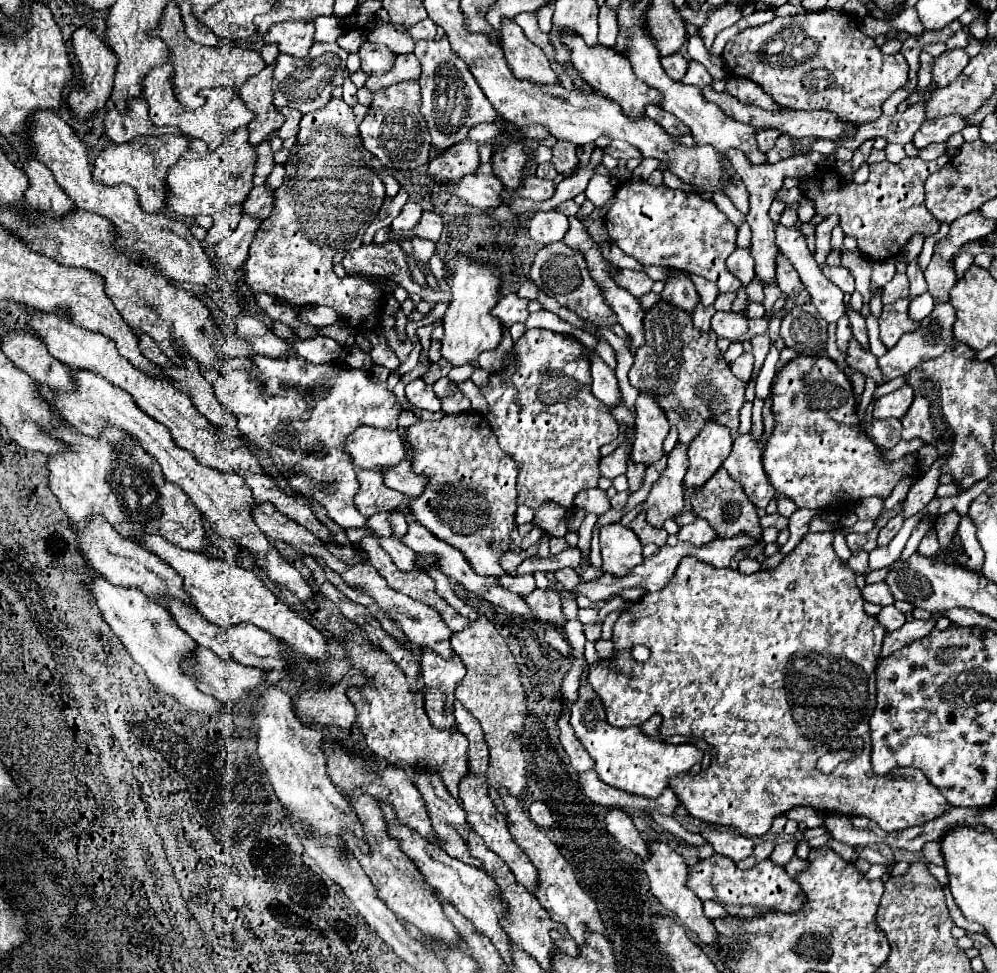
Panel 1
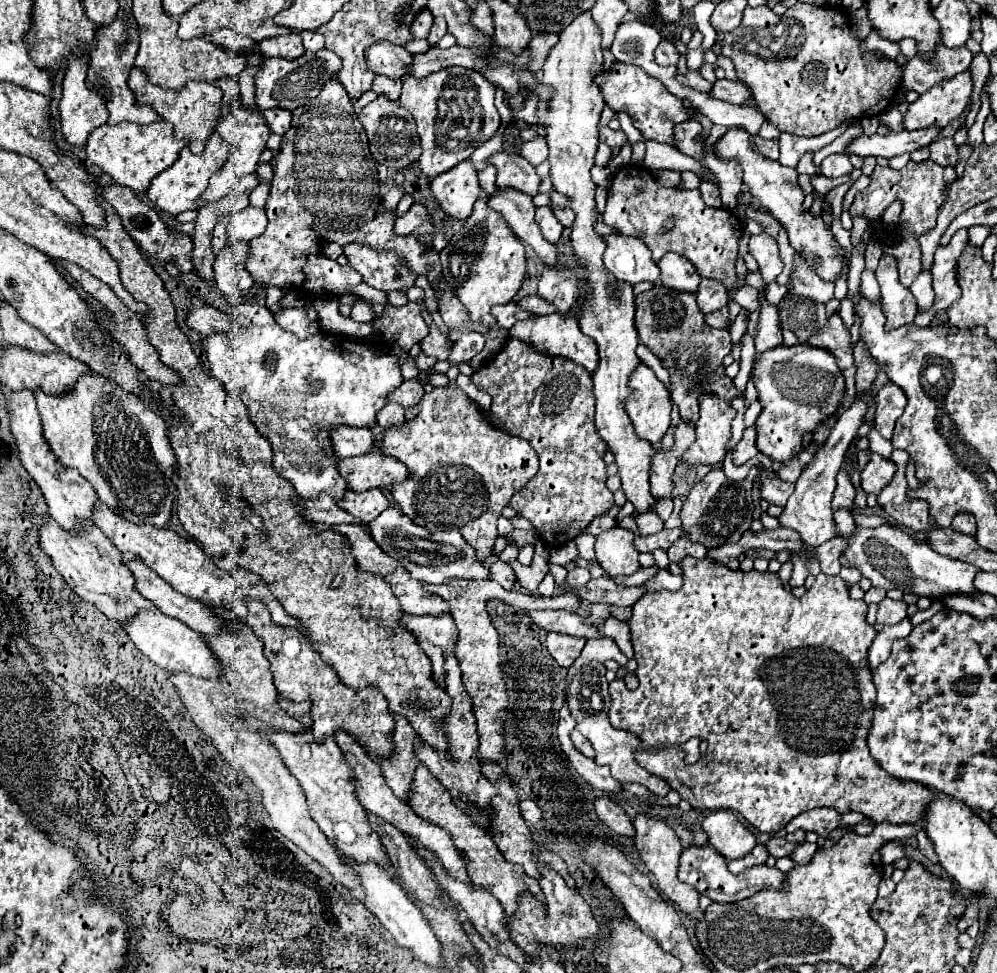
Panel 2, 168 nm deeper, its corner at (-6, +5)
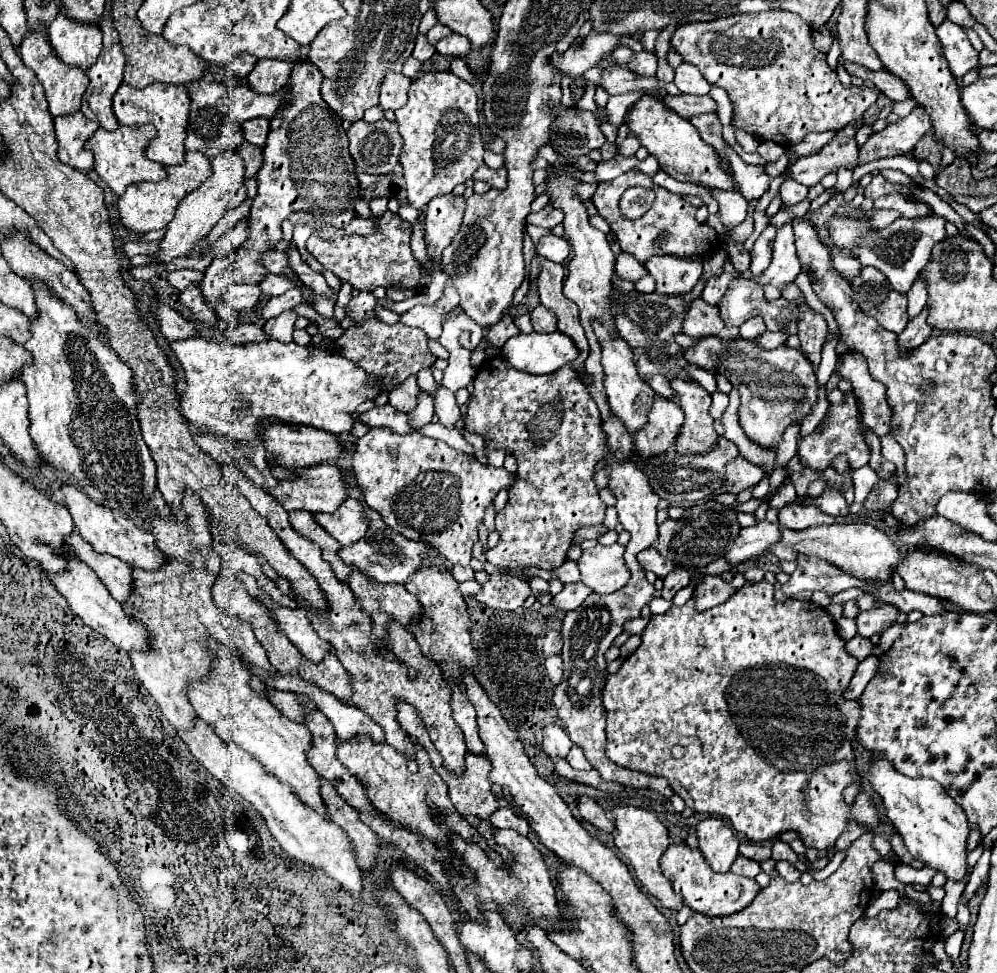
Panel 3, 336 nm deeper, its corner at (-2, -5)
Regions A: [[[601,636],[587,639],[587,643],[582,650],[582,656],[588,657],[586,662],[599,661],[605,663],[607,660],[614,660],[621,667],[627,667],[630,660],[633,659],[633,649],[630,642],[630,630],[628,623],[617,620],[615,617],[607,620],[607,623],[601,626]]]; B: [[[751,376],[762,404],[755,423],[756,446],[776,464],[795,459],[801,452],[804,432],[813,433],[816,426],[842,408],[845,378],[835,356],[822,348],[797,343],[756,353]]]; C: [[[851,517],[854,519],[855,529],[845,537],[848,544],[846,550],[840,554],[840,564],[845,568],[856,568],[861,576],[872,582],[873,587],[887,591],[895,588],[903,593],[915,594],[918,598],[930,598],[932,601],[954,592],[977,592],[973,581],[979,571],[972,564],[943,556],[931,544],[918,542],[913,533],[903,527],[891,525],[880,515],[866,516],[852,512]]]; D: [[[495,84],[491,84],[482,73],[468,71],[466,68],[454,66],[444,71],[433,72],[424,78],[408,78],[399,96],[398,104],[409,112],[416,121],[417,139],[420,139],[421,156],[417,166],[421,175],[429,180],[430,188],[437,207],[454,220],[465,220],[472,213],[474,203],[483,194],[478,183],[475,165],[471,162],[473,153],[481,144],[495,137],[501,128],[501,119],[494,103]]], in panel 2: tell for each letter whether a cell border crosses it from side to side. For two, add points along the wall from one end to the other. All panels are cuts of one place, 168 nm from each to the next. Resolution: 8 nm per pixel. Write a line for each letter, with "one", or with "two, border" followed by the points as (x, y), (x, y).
A: two, border (601, 636), (609, 637), (629, 660)
B: one
C: two, border (889, 524), (884, 523), (876, 527), (855, 526)
D: two, border (470, 160), (467, 159), (457, 163), (430, 182)

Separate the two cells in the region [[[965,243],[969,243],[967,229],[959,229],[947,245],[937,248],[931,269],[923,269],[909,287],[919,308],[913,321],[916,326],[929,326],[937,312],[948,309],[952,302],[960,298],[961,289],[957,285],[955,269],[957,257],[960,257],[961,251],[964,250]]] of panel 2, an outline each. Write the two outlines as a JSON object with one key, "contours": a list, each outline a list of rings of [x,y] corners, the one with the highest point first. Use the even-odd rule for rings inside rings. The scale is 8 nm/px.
{"contours":[[[[959,229],[947,245],[938,247],[934,253],[931,271],[935,298],[931,308],[917,311],[913,321],[916,326],[929,326],[937,312],[948,309],[952,302],[960,298],[961,289],[957,285],[955,269],[957,257],[964,250],[965,243],[969,243],[967,229]]],[[[923,269],[909,287],[910,292],[912,292],[914,299],[916,300],[919,311],[931,308],[933,304],[935,295],[932,282],[933,277],[931,269]]]]}

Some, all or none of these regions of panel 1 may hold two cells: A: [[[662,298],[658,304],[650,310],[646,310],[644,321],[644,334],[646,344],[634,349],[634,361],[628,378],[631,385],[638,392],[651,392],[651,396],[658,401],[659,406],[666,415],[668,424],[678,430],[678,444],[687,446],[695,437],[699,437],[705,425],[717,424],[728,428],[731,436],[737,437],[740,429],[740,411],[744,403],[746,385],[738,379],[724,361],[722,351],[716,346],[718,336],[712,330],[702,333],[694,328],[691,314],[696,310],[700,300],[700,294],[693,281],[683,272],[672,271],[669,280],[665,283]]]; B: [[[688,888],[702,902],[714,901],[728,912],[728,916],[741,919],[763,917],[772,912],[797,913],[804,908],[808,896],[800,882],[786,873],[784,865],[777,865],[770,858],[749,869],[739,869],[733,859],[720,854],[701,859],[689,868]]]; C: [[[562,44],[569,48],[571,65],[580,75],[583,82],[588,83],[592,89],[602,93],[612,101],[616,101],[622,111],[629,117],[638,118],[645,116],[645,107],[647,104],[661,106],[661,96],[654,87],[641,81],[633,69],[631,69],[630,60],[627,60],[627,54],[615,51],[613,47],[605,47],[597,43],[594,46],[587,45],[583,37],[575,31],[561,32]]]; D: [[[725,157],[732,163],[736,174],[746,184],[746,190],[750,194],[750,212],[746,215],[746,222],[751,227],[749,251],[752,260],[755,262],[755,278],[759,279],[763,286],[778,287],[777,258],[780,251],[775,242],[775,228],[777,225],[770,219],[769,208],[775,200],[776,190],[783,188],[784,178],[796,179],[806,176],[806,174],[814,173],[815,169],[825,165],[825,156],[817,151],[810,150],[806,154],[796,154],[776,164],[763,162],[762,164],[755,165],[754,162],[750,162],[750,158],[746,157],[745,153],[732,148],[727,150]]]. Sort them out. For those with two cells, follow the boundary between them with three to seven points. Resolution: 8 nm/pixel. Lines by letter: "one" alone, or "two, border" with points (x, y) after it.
A: two, border (663, 299), (677, 308), (690, 314)
B: one
C: one
D: one

